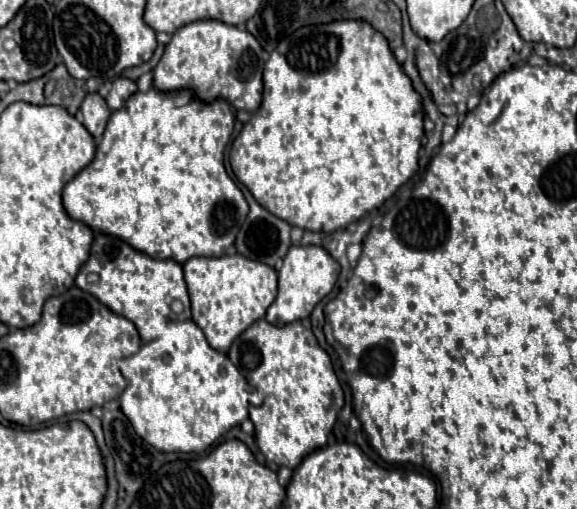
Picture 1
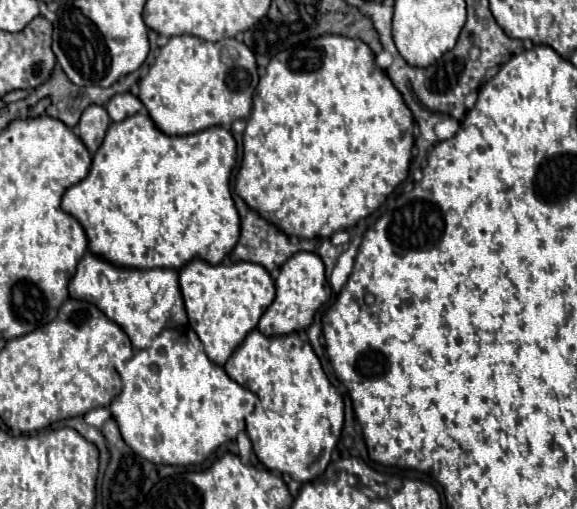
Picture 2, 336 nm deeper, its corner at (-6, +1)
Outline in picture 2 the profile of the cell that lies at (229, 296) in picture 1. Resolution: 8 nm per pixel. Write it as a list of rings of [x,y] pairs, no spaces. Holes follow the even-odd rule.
[[[195,258],[179,270],[179,288],[185,300],[189,326],[203,342],[209,360],[219,366],[223,366],[245,336],[257,328],[261,314],[275,300],[275,284],[271,276],[263,266],[251,262],[213,266]]]

